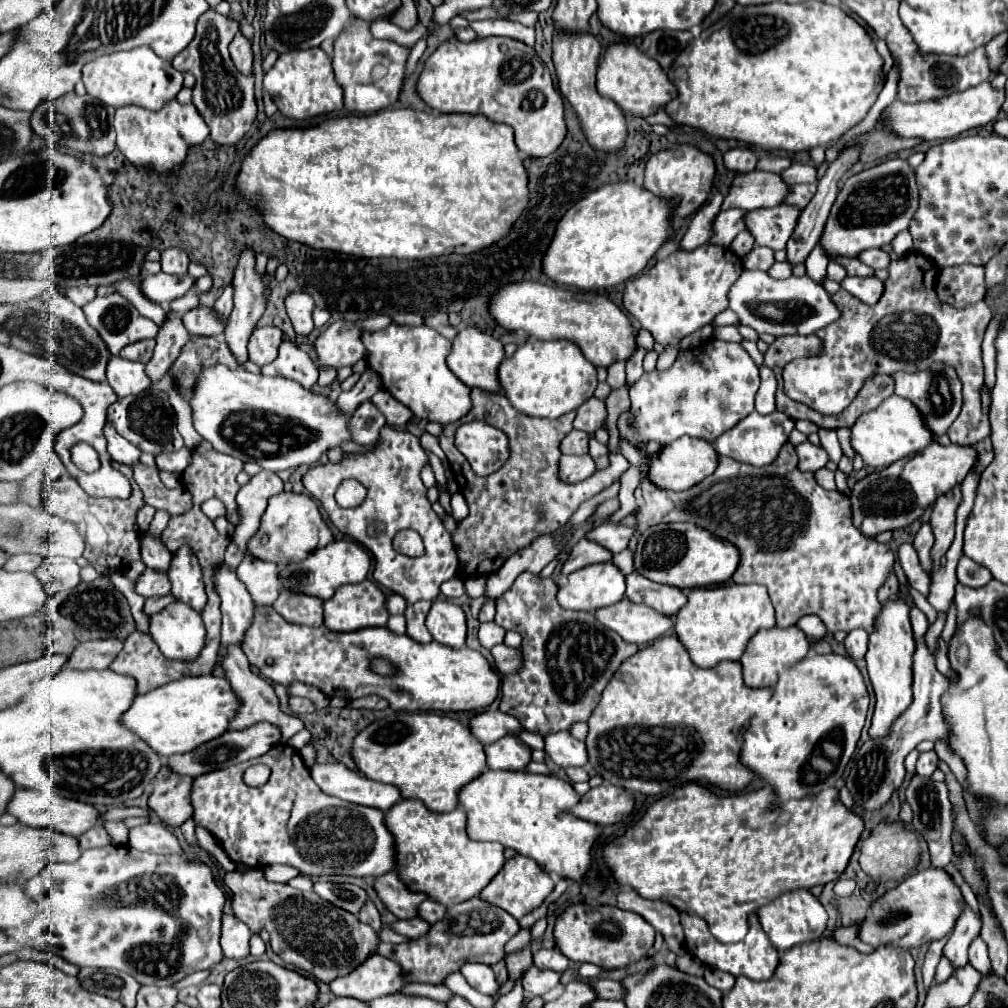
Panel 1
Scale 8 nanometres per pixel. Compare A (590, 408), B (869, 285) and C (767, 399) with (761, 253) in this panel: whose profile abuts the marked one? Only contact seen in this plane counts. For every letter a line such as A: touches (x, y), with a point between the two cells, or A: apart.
A: apart
B: apart
C: apart

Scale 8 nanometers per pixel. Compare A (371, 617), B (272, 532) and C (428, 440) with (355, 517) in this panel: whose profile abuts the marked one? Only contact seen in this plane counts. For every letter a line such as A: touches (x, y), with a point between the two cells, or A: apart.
A: touches (381, 586)
B: touches (312, 497)
C: touches (421, 444)

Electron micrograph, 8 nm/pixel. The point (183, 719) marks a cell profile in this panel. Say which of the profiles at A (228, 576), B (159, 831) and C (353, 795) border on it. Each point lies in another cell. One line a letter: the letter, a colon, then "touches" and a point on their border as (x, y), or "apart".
A: touches (218, 675)
B: apart
C: apart

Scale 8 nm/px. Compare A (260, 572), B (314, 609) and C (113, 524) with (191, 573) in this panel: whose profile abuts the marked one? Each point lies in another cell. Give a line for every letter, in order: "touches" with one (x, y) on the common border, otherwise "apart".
A: apart
B: apart
C: apart

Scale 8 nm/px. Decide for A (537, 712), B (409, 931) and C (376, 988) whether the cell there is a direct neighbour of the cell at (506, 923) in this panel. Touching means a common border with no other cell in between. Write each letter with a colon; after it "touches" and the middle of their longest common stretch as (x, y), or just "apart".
A: apart
B: touches (421, 935)
C: touches (395, 961)

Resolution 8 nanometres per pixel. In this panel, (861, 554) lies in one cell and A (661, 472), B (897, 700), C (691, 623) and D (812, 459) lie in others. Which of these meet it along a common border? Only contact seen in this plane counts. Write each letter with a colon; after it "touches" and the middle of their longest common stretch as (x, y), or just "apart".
A: touches (679, 490)
B: touches (876, 621)
C: touches (767, 593)
D: touches (798, 465)

